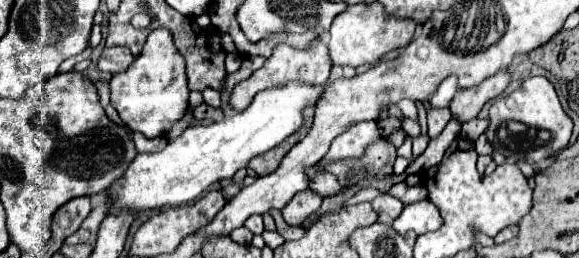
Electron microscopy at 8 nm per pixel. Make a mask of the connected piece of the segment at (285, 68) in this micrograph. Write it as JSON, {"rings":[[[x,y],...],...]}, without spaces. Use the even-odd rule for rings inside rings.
{"rings":[[[315,41],[315,45],[311,45],[311,49],[305,49],[305,51],[291,49],[289,45],[277,45],[275,53],[267,59],[267,63],[261,69],[257,69],[249,79],[245,79],[245,81],[241,81],[233,87],[233,91],[229,95],[229,105],[235,111],[243,111],[251,105],[253,97],[259,91],[265,91],[265,89],[271,89],[271,87],[281,87],[287,81],[307,81],[311,85],[323,85],[329,79],[331,67],[333,67],[333,63],[331,63],[327,45],[323,41]]]}

